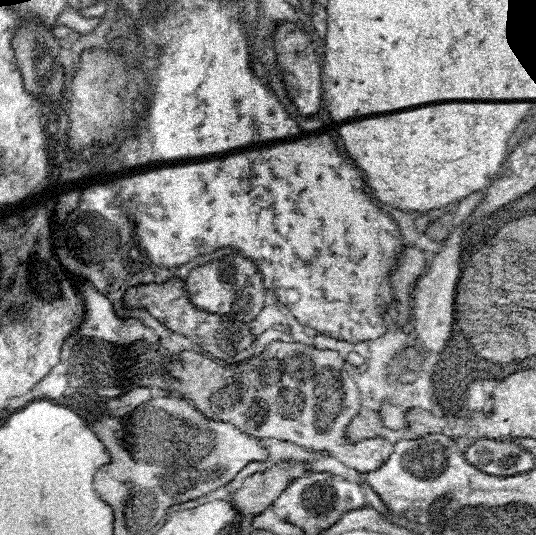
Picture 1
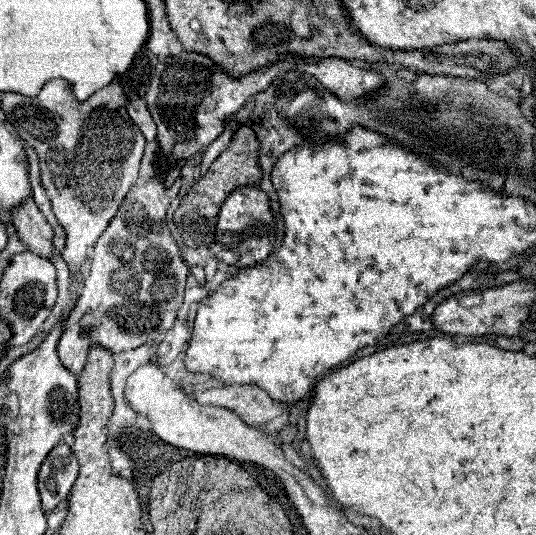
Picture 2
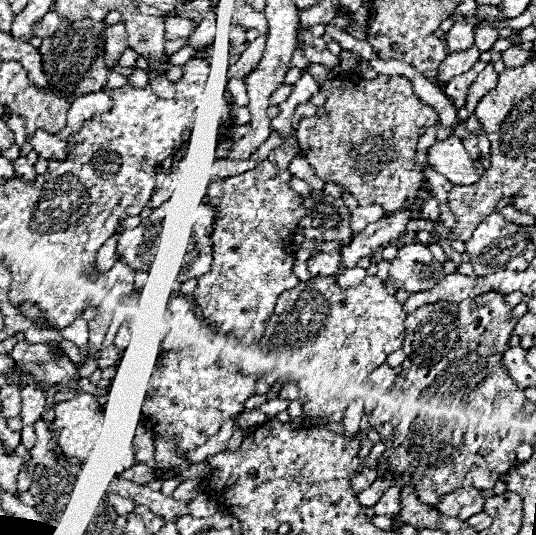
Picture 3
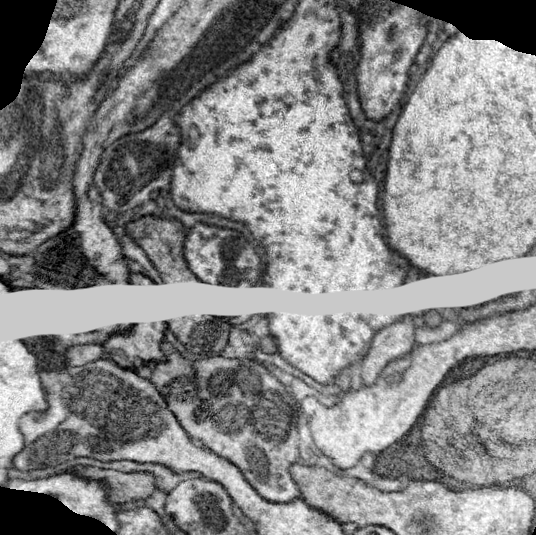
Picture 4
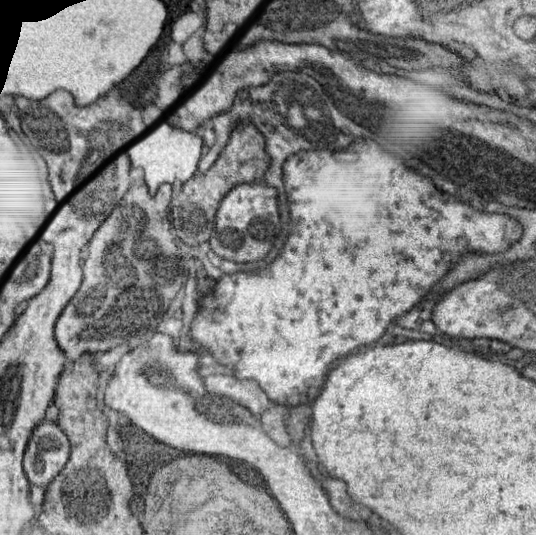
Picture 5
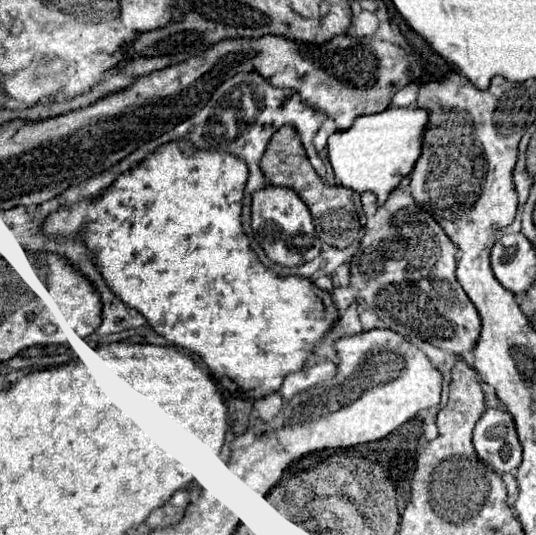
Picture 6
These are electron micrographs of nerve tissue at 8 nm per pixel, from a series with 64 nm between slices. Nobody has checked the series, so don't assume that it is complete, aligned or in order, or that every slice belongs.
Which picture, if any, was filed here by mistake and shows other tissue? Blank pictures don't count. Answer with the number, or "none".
3

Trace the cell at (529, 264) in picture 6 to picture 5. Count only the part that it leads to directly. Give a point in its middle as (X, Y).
(23, 272)

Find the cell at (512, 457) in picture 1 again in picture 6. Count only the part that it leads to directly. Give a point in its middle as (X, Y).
(494, 440)

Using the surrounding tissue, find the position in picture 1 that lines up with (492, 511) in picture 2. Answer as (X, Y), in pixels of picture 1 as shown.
(493, 30)

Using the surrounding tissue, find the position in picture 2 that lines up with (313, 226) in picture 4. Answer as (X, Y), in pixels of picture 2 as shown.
(319, 297)

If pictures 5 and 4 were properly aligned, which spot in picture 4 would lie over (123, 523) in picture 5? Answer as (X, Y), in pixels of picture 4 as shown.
(466, 501)

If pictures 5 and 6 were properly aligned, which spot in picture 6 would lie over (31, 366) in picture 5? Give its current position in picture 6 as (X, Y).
(508, 363)

